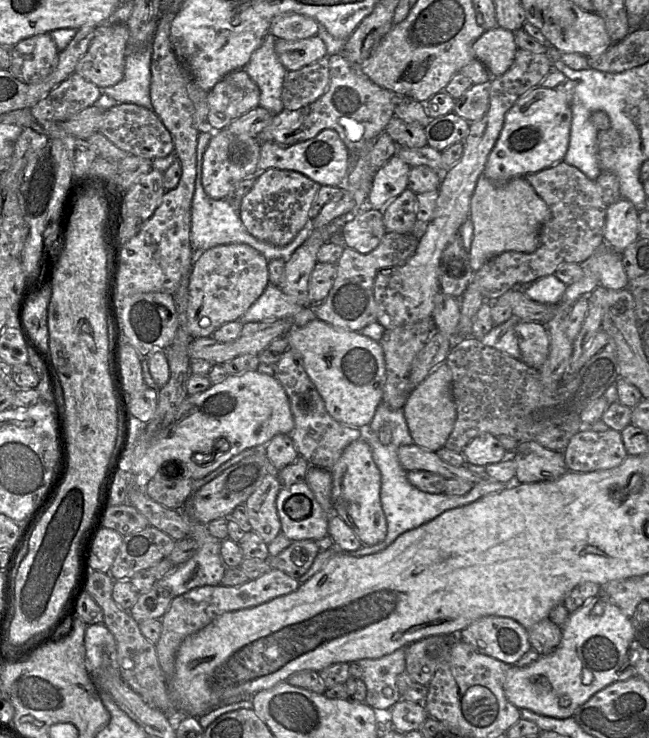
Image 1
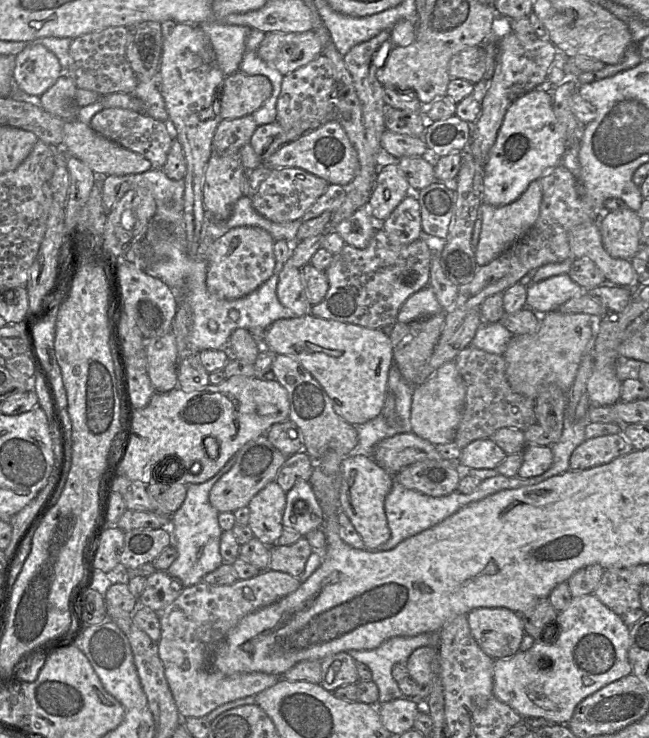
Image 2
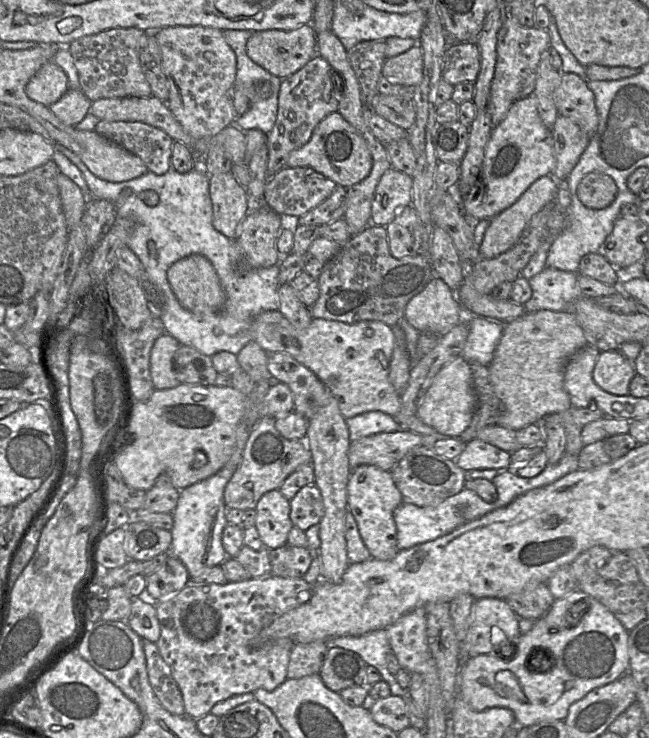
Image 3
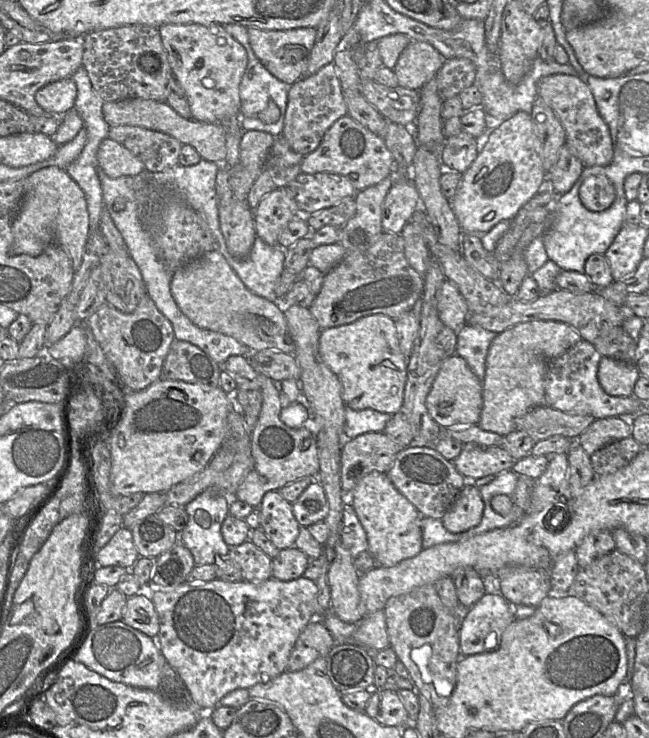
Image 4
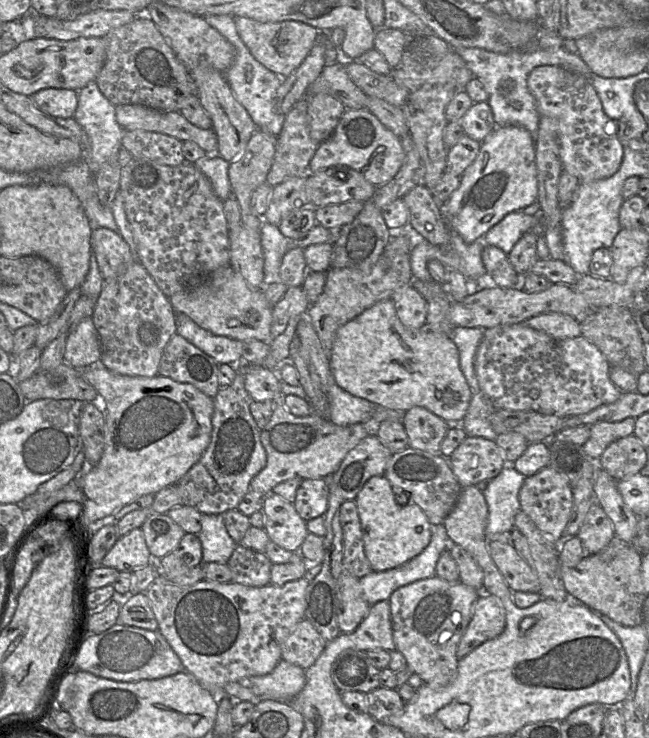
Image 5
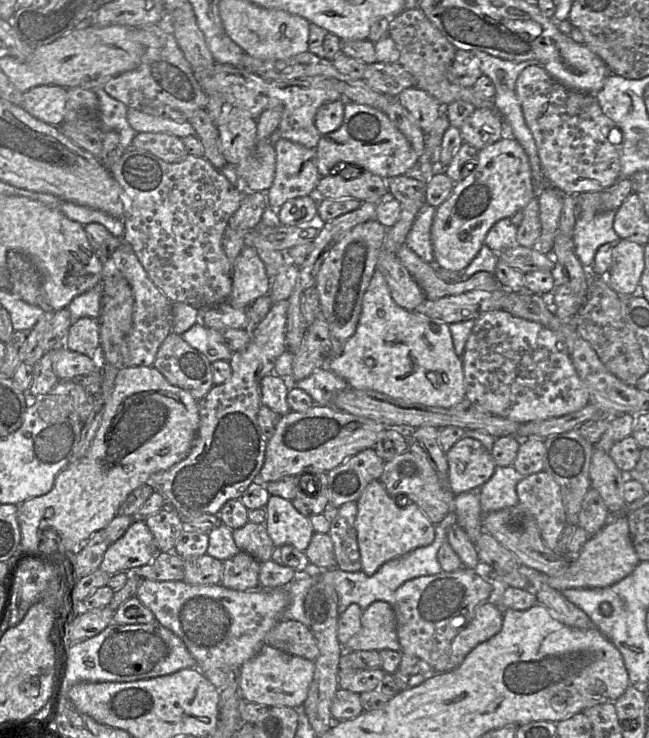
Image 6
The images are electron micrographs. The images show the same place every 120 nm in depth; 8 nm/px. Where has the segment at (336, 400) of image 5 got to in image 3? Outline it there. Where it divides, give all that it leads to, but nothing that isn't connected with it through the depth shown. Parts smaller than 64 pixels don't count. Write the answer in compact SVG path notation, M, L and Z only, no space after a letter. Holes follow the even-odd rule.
M368 411L346 419L350 441L356 441L377 433L398 431L395 417L382 411Z

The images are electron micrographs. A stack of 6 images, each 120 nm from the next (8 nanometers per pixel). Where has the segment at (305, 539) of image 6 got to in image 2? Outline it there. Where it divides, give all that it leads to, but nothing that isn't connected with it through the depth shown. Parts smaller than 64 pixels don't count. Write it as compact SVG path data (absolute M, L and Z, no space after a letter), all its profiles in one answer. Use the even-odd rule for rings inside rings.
M276 480L266 485L248 504L248 526L254 537L267 547L274 546L282 535L285 507L286 492Z

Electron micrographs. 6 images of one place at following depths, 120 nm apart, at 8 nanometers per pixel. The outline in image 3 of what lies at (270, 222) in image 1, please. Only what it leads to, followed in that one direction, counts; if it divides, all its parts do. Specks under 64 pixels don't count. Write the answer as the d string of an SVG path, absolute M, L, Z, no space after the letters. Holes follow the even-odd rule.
M284 167L265 185L263 202L280 215L301 217L324 202L337 184L308 167Z

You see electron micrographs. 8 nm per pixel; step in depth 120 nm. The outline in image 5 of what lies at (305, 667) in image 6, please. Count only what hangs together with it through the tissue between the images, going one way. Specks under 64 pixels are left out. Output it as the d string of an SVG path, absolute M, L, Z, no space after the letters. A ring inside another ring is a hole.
M282 659L269 674L244 681L259 699L289 702L302 691L306 677L303 668Z

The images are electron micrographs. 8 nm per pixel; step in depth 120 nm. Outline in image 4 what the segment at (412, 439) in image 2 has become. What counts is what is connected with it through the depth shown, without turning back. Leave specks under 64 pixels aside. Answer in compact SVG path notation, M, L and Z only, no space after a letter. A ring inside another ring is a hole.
M368 432L353 439L344 440L341 451L341 486L348 495L367 474L377 471L387 473L403 447L386 433Z

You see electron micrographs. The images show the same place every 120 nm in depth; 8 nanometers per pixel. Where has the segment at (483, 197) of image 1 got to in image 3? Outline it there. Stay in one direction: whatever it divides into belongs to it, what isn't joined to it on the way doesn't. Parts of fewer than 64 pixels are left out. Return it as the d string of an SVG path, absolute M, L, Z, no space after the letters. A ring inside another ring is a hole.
M553 175L540 177L530 185L513 205L493 217L485 231L482 244L479 245L480 257L482 259L495 258L513 247L532 217L556 198L559 186L560 182Z

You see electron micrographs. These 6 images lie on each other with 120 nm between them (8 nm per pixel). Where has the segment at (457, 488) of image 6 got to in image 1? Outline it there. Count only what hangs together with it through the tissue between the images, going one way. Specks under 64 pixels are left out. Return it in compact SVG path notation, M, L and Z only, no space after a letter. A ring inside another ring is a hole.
M483 433L473 438L461 453L466 463L479 466L498 463L509 456L499 439L490 433Z

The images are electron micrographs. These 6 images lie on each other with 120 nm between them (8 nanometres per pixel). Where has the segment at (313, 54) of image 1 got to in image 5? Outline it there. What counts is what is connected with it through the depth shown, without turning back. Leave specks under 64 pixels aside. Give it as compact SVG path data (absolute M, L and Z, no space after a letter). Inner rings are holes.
M233 17L237 32L253 57L280 77L289 76L305 59L318 38L319 31L302 22L262 23L246 17Z

